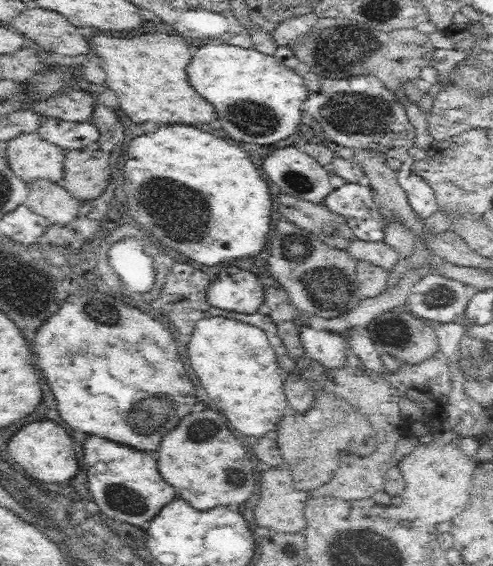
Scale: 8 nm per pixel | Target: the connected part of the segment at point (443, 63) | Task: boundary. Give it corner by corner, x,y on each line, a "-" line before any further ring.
437,49
433,51
429,66
435,70
437,78
430,85
427,93
421,97
419,101
419,109
427,115
431,111
433,99
437,96
440,89
443,89
447,84
451,83
450,75
454,71
457,63
465,57
465,53
455,51
455,49

